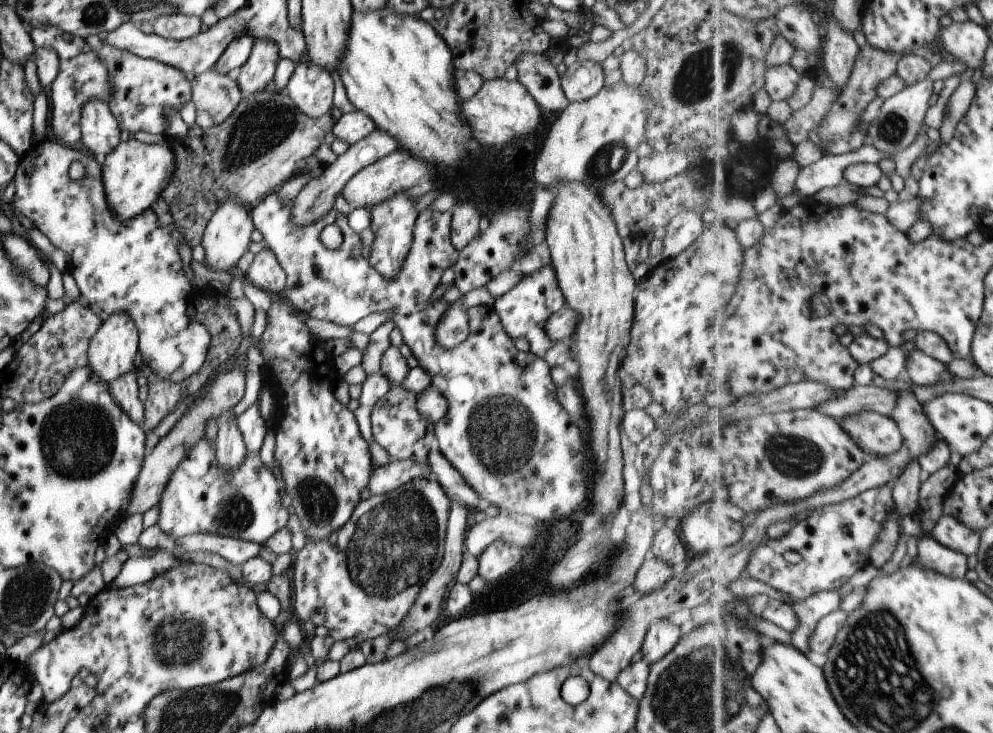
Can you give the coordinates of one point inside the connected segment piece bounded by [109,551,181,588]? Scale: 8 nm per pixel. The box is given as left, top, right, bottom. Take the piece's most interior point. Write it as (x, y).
(137, 570)

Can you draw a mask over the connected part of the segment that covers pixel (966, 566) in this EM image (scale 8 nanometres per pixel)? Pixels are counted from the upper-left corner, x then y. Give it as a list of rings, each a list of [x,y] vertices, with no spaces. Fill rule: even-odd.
[[[924,534],[922,544],[920,544],[920,554],[916,558],[917,562],[922,562],[924,566],[928,564],[930,568],[940,570],[942,574],[950,575],[950,578],[966,578],[970,572],[970,558],[962,552],[956,552],[944,546],[936,537]]]

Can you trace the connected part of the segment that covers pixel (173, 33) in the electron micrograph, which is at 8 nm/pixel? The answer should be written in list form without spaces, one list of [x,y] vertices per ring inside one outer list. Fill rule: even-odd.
[[[172,13],[158,16],[153,22],[154,33],[174,40],[184,40],[196,36],[204,30],[201,17]]]

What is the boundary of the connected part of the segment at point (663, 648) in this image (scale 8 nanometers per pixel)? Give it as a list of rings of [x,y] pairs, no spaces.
[[[669,619],[656,620],[646,631],[640,650],[643,659],[650,664],[662,660],[678,644],[684,630],[685,628]]]

